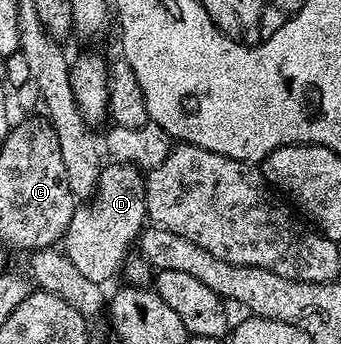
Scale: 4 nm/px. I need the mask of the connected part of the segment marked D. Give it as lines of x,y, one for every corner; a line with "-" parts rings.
107,163
98,185
94,187
92,199
75,207
62,239
63,251
84,278
106,284
125,265
128,250
135,245
147,221
146,212
146,177
143,169
135,164

